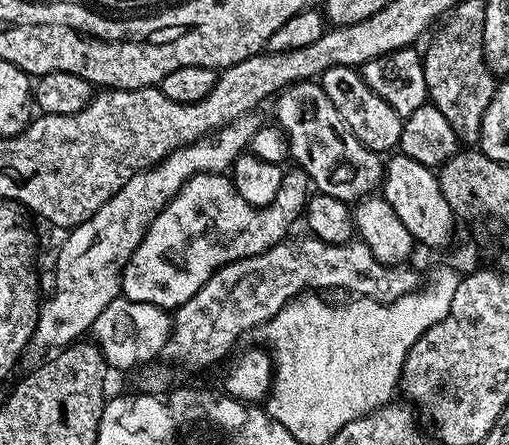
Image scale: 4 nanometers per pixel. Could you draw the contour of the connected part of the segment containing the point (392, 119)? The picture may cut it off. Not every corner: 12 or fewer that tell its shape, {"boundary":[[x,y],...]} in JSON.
{"boundary":[[359,68],[320,76],[328,101],[360,145],[399,146],[403,119],[368,89]]}

